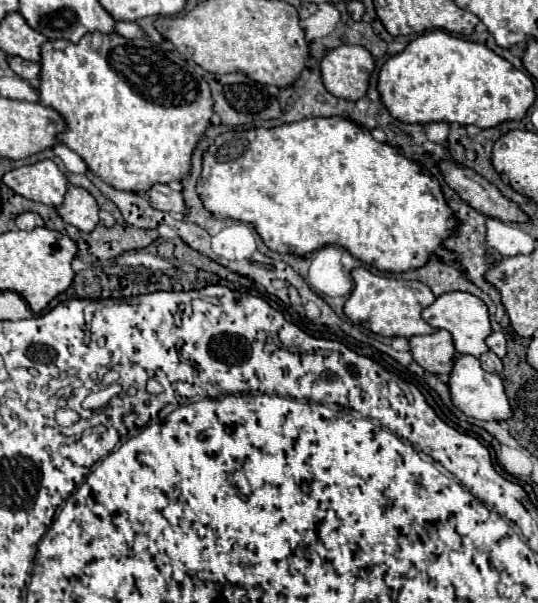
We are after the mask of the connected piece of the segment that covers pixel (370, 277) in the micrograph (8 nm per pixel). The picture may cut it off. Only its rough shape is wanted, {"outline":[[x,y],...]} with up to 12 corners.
{"outline":[[353,268],[343,314],[373,334],[433,332],[423,282]]}

